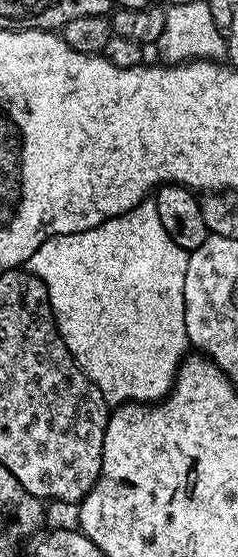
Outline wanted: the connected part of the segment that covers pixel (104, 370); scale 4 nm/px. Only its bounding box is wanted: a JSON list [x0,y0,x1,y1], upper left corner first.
[27,199,189,403]

